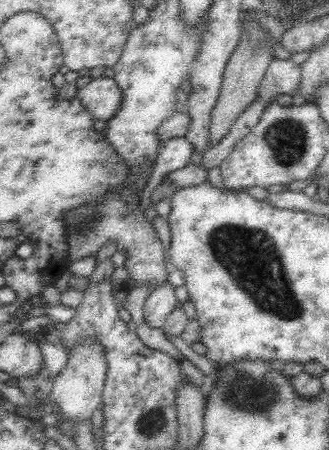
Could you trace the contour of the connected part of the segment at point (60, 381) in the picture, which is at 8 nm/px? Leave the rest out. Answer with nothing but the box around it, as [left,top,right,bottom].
[51,340,106,424]

